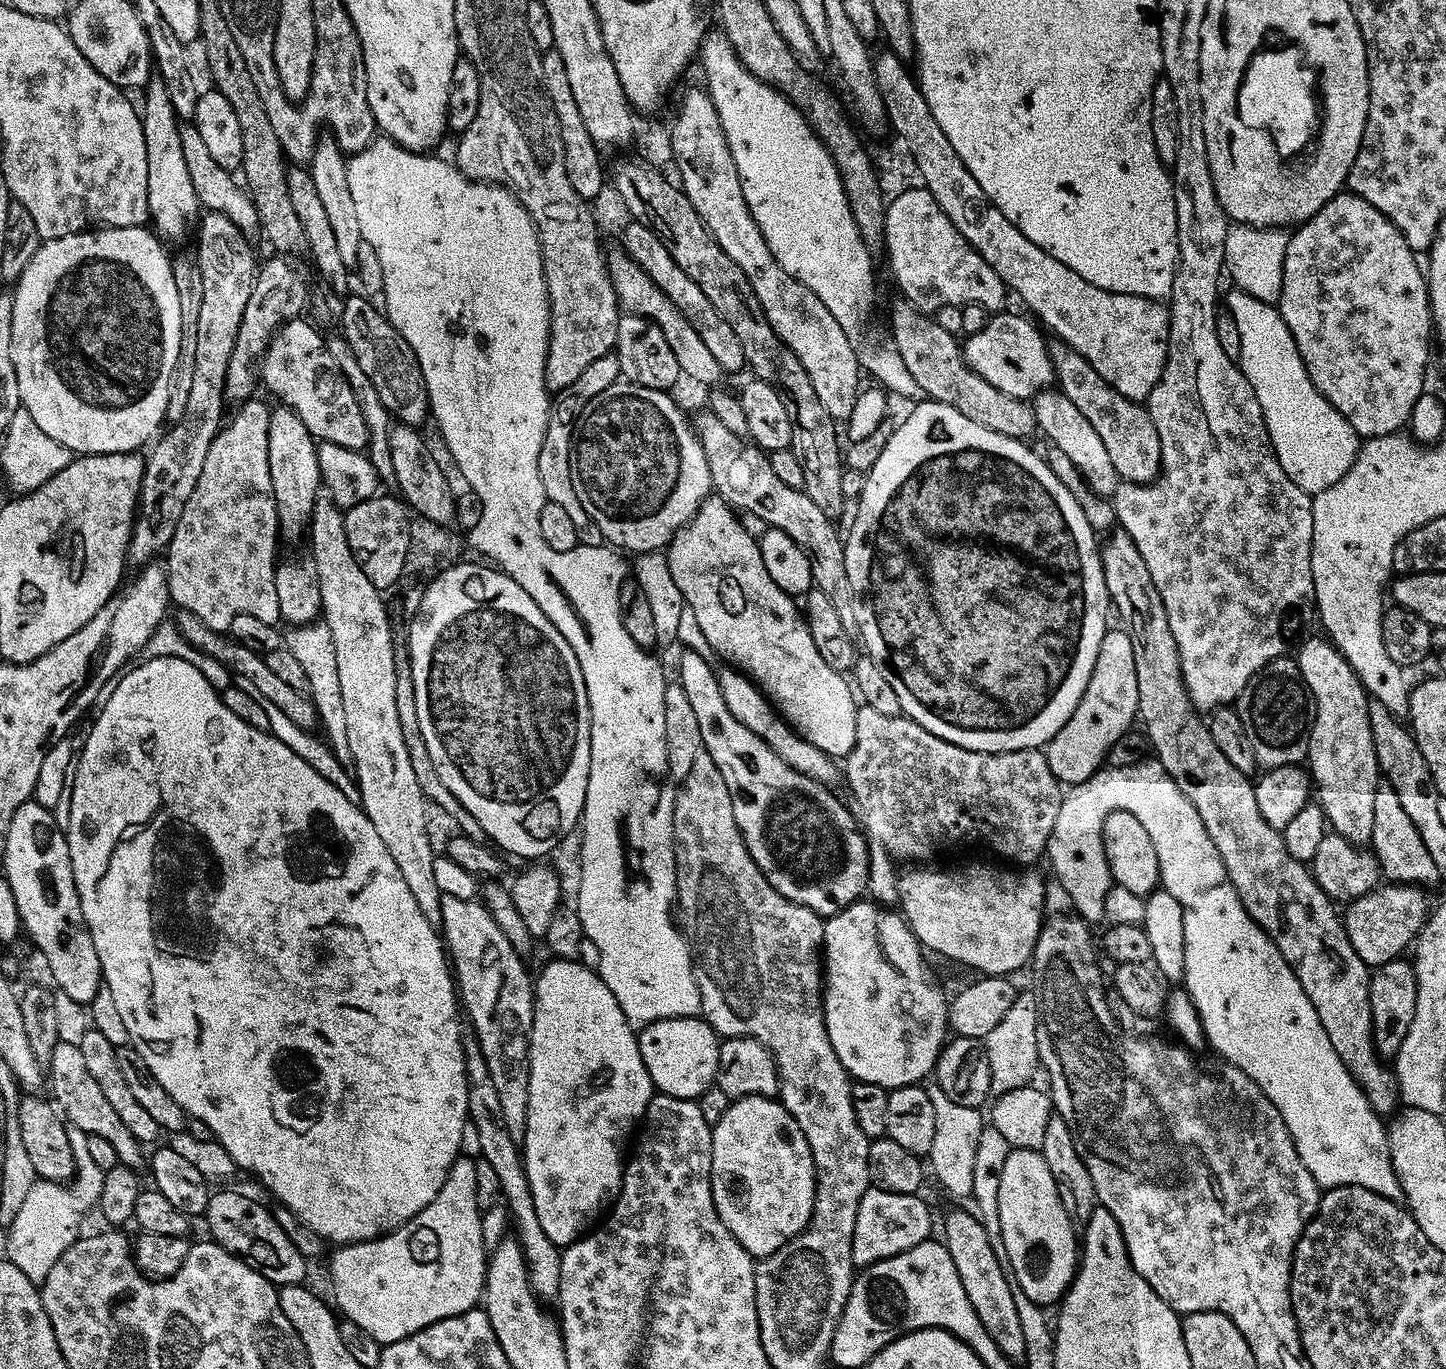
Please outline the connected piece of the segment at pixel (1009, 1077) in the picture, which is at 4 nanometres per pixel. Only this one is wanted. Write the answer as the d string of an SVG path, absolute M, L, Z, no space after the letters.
M1017 991L1014 1006L1006 1010L1006 1018L1002 1018L1002 1022L998 1022L998 1026L994 1026L994 1030L990 1030L990 1034L984 1037L983 1043L990 1064L990 1086L993 1093L1001 1094L1033 1083L1032 1075L1035 1074L1036 1068L1038 1072L1041 1067L1036 1037L1037 1019L1035 991Z

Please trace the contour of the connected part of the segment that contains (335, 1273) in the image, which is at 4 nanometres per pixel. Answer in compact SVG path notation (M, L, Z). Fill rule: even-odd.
M457 1156L434 1202L414 1218L375 1240L341 1244L333 1251L336 1253L328 1268L336 1291L335 1307L381 1346L413 1336L434 1322L468 1312L481 1303L489 1257L477 1203L475 1164L471 1156Z

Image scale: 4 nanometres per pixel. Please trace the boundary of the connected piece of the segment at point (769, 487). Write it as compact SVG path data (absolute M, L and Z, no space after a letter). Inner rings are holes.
M703 410L696 417L693 415L690 423L700 440L702 454L706 456L715 495L733 509L757 516L761 525L782 530L794 543L799 544L811 559L815 587L821 588L831 598L844 624L855 625L854 597L848 587L844 561L844 540L841 533L840 536L836 533L832 525L835 523L801 489L791 488L779 481L774 470L770 470L767 455L755 444L730 433L712 411Z

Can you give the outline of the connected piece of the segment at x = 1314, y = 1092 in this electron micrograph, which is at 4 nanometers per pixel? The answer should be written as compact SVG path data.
M1225 882L1206 890L1206 894L1193 900L1184 910L1185 914L1185 968L1182 979L1183 987L1188 996L1192 999L1192 1005L1196 1008L1196 1013L1200 1015L1200 1025L1204 1027L1204 1037L1207 1043L1212 1044L1212 1048L1221 1057L1221 1061L1230 1063L1238 1070L1242 1070L1249 1078L1274 1102L1278 1114L1282 1114L1282 1122L1286 1122L1286 1130L1290 1130L1290 1138L1298 1150L1298 1158L1302 1158L1302 1166L1310 1170L1314 1182L1319 1184L1321 1189L1327 1190L1338 1186L1362 1186L1366 1190L1374 1190L1374 1194L1382 1194L1386 1198L1394 1201L1401 1199L1400 1179L1396 1176L1396 1171L1390 1158L1390 1146L1388 1145L1388 1130L1385 1121L1366 1102L1366 1094L1362 1094L1360 1083L1353 1078L1350 1070L1342 1066L1342 1058L1330 1046L1330 1038L1326 1036L1326 1030L1322 1030L1322 1022L1318 1018L1318 1010L1310 1003L1310 998L1306 998L1306 990L1302 990L1302 982L1294 978L1294 970L1282 958L1278 946L1274 946L1272 939L1264 933L1260 925L1255 924L1250 918L1250 914L1242 906L1240 896L1232 888L1232 885Z

